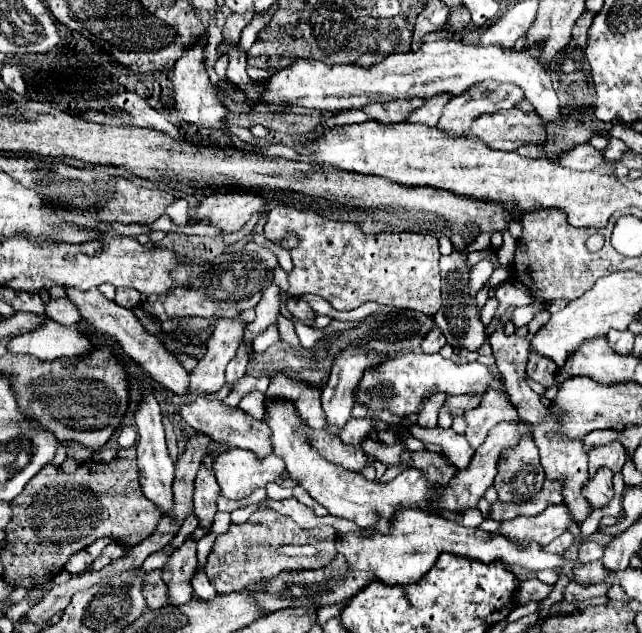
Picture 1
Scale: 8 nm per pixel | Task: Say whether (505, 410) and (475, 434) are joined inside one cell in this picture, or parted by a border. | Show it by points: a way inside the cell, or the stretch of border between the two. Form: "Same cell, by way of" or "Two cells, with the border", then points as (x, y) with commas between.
Same cell, by way of (489, 422)

